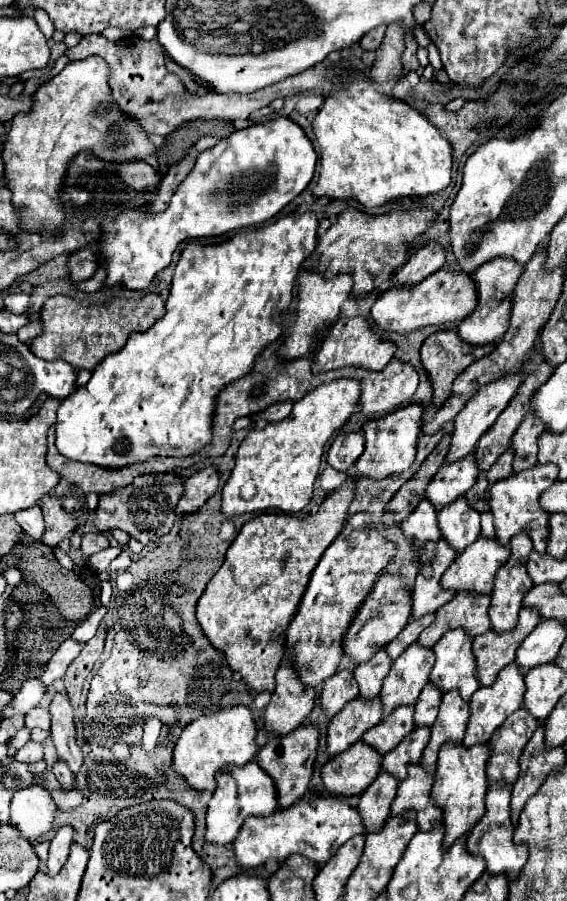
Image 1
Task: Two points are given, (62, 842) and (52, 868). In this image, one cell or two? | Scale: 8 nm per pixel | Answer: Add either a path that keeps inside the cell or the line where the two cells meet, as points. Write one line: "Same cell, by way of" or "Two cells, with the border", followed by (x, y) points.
Same cell, by way of (52, 865)

